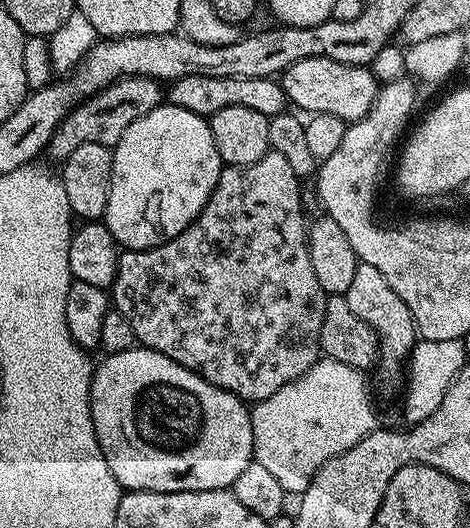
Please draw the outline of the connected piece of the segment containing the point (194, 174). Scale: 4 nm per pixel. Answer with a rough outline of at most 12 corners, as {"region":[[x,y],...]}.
{"region":[[162,103],[112,146],[103,224],[175,239],[223,168],[208,120]]}

